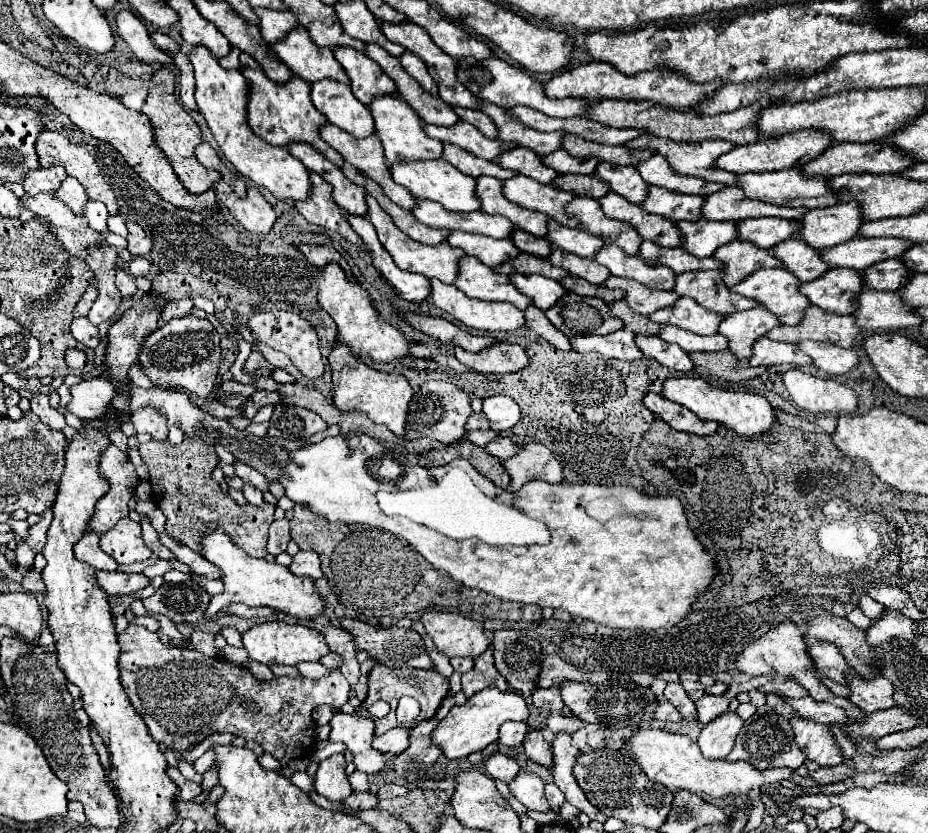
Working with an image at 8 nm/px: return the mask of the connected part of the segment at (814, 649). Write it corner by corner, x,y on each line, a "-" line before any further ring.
815,643
809,645
809,655
815,663
815,669
823,677
829,677
831,681
841,685
847,683
847,661
841,655
839,647
835,647
833,643

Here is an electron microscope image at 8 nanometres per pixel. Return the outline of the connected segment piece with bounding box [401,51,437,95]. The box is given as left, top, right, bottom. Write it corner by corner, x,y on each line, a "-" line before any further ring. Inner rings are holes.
411,51
403,53
403,55
401,55
401,63
403,63
405,71
407,71
411,77
415,77
415,79
419,81
419,85
421,85
425,91
429,91
431,95
437,93
437,83
435,83
433,77
429,75
427,65
425,65
415,53
411,53

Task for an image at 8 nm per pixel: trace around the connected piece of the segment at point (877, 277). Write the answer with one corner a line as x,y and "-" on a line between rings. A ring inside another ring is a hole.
891,259
871,265
867,271
863,271
863,281
867,287
877,291
897,291
909,281
909,275
911,271
903,267
903,261

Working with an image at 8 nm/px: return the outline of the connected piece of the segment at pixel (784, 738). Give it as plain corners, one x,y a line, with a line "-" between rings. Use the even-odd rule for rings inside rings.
755,713
751,719
745,721
743,729
737,735
733,751
727,755
729,761
749,761
757,769
771,769
771,767
789,767
789,769
799,769
805,763
805,755
797,749
795,739
793,739
793,729
789,721
781,715
771,715
771,713

